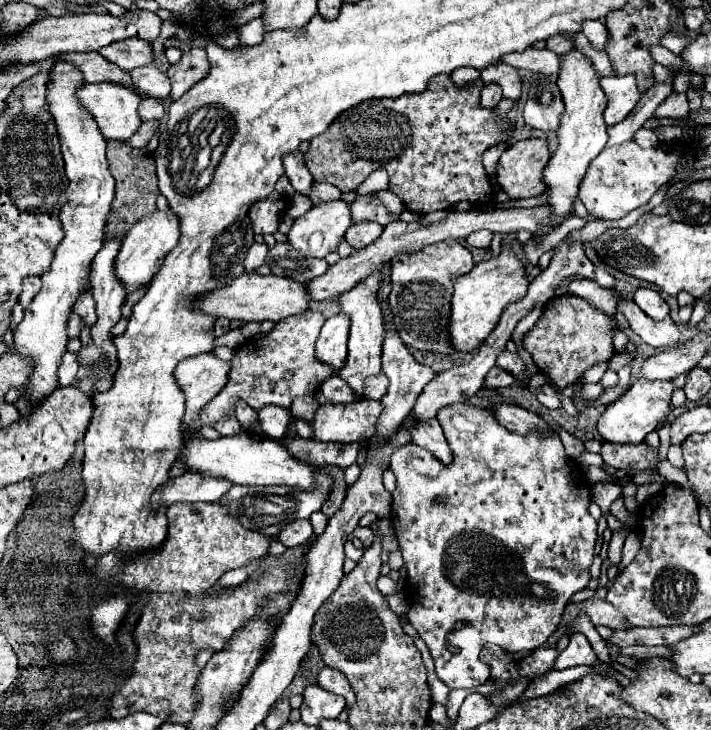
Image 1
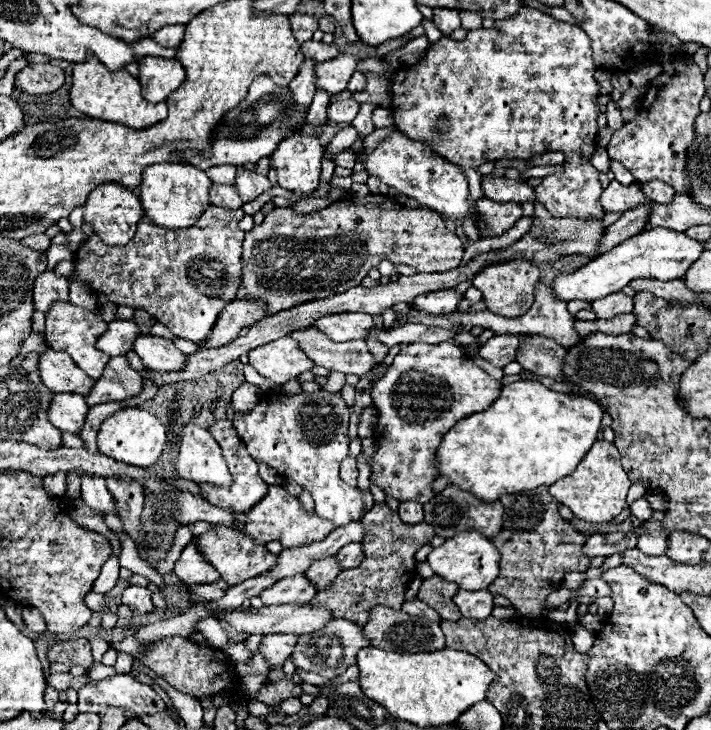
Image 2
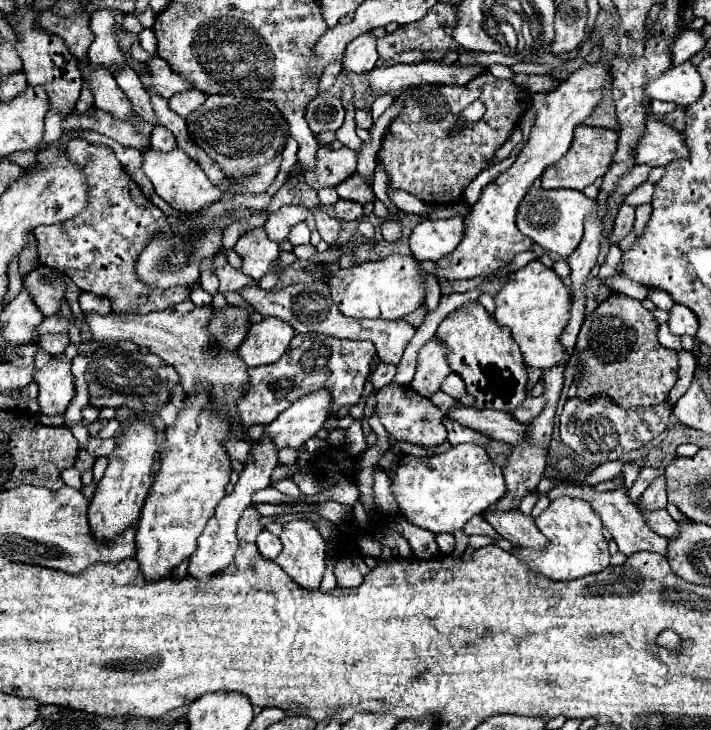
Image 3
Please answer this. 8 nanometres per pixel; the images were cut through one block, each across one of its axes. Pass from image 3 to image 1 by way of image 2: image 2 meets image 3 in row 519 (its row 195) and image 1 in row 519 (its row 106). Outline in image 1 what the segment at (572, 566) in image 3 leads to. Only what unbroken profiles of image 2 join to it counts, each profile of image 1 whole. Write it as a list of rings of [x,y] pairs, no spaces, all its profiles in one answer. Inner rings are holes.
[[[468,402],[464,404],[452,404],[452,406],[444,406],[438,412],[438,422],[444,430],[444,436],[450,444],[450,450],[454,454],[454,462],[450,466],[444,466],[438,458],[434,458],[432,452],[416,446],[416,444],[408,444],[398,448],[392,454],[390,460],[390,470],[396,476],[396,490],[392,492],[392,526],[396,532],[396,538],[400,542],[400,550],[404,556],[404,566],[408,570],[408,598],[412,600],[412,606],[408,610],[408,620],[410,624],[418,630],[420,638],[426,642],[434,664],[436,664],[436,674],[440,676],[440,680],[450,688],[470,688],[474,690],[476,686],[482,686],[488,676],[490,676],[490,668],[488,664],[480,662],[478,654],[482,650],[484,644],[494,642],[498,646],[502,646],[508,652],[524,652],[524,650],[534,650],[540,644],[544,644],[548,640],[548,636],[558,628],[560,620],[562,620],[562,612],[566,608],[566,604],[570,602],[572,594],[576,594],[578,590],[584,590],[590,582],[590,566],[592,566],[592,558],[594,558],[594,544],[596,544],[596,520],[590,516],[588,506],[590,506],[590,484],[582,472],[582,468],[566,456],[562,440],[558,438],[558,434],[550,434],[550,438],[522,438],[518,434],[512,434],[510,430],[506,430],[504,426],[500,426],[496,422],[496,416],[488,410],[488,408],[480,408],[480,406],[472,406]],[[442,496],[446,502],[442,506],[438,506],[436,498]],[[462,620],[467,624],[467,647],[462,650],[452,650],[448,644],[448,634],[454,630],[454,624]]]

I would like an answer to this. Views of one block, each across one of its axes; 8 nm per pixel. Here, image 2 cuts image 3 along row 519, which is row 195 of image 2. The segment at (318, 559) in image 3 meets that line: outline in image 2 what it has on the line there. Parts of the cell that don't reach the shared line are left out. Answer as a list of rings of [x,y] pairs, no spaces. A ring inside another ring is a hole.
[[[294,134],[280,142],[272,154],[278,172],[278,186],[296,196],[308,196],[318,188],[324,146],[318,138]]]

